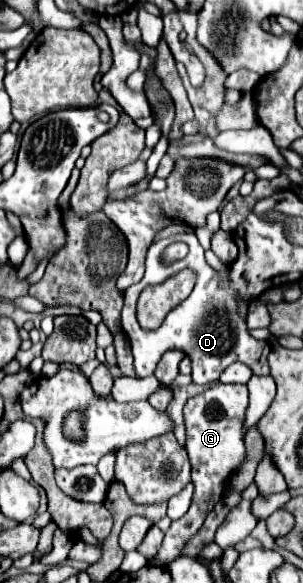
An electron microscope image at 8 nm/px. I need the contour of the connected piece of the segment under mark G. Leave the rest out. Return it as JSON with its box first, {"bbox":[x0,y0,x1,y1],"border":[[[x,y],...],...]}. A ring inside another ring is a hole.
{"bbox":[157,383,249,561],"border":[[[215,383],[203,393],[191,397],[185,403],[185,425],[187,425],[187,453],[191,459],[191,479],[195,485],[195,495],[189,511],[171,523],[169,531],[165,533],[163,545],[159,549],[157,559],[159,561],[173,561],[181,555],[181,549],[189,537],[193,537],[199,527],[203,525],[207,513],[215,507],[215,503],[221,499],[223,487],[229,481],[229,477],[237,471],[241,461],[245,459],[245,443],[241,435],[241,425],[245,419],[249,397],[247,397],[247,385],[223,385]]]}

